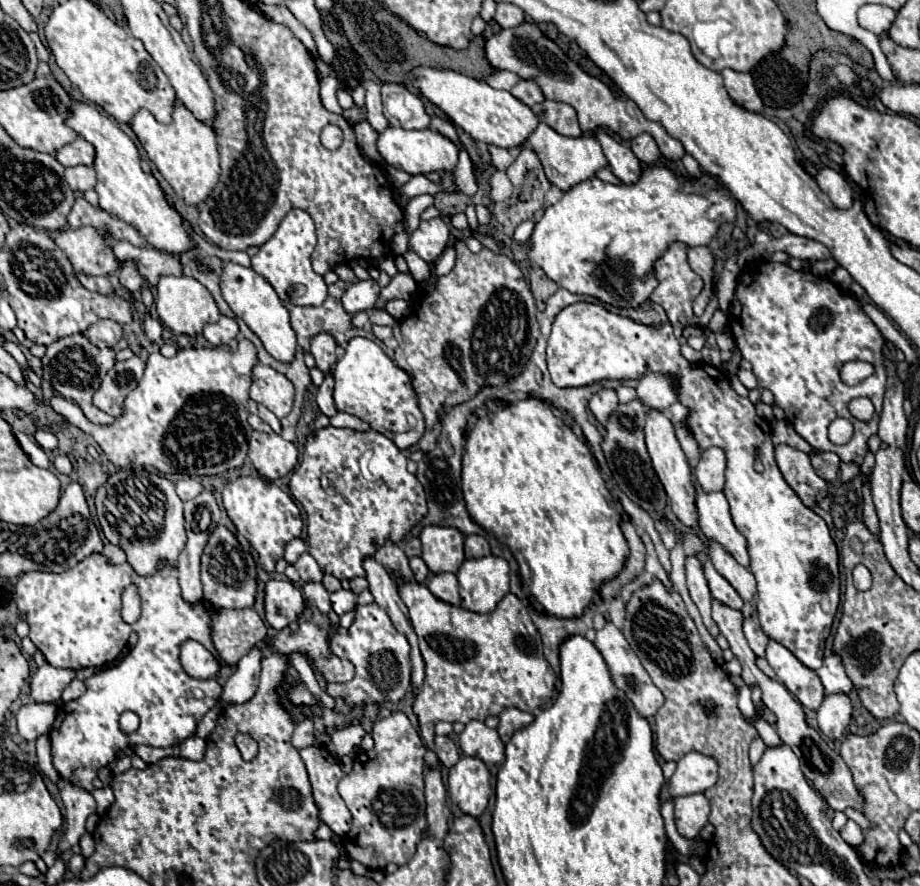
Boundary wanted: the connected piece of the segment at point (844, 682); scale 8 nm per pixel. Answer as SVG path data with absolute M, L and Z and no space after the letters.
M837 653L823 657L821 669L817 669L815 673L821 677L821 683L825 687L825 695L831 695L831 693L849 693L853 689L853 683L847 677L843 661L841 661L841 657Z

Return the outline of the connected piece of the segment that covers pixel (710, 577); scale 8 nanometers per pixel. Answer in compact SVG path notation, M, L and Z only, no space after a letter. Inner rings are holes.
M707 559L705 561L705 577L709 581L709 589L711 589L711 595L713 599L717 599L719 603L731 607L731 609L741 609L743 607L743 601L741 597L737 595L737 591L729 585L729 581L725 581L715 569L713 569L713 563Z

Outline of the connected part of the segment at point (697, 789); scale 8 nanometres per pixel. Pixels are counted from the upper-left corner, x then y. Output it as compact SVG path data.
M687 753L679 763L669 779L669 783L663 785L661 801L669 797L679 795L691 795L691 793L703 793L709 787L713 787L719 779L719 767L717 761L703 753Z

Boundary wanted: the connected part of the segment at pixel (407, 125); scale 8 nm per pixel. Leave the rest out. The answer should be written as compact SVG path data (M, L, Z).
M383 83L383 115L389 119L391 125L403 129L427 129L429 115L425 113L423 101L409 93L403 85Z

